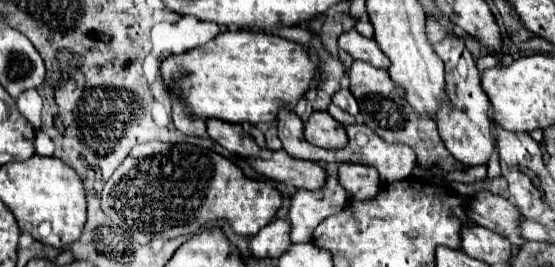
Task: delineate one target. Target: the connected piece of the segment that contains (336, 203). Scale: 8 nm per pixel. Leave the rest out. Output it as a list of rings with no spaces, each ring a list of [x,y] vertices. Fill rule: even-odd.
[[[330,174],[328,184],[316,192],[296,190],[290,198],[288,220],[292,224],[292,242],[310,242],[314,228],[328,216],[338,214],[348,204],[348,194],[340,188],[336,174]]]

